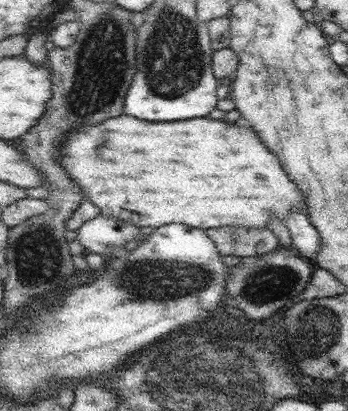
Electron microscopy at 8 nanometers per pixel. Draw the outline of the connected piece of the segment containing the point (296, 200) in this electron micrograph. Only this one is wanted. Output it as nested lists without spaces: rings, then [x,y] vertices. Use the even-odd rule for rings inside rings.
[[[123,115],[123,117],[115,117],[111,121],[105,121],[103,125],[83,127],[83,129],[79,129],[79,131],[75,131],[71,135],[71,141],[67,141],[67,147],[63,151],[63,165],[83,185],[85,193],[103,209],[103,215],[109,215],[109,217],[115,217],[115,219],[123,219],[123,221],[135,221],[135,224],[143,227],[160,228],[163,225],[169,225],[169,223],[177,221],[177,223],[187,223],[187,225],[204,230],[225,226],[267,228],[267,225],[273,219],[279,218],[285,221],[291,212],[294,212],[297,208],[300,210],[305,209],[307,205],[306,194],[298,188],[297,182],[286,173],[277,154],[262,141],[262,138],[259,137],[259,132],[253,126],[245,128],[244,126],[236,125],[235,122],[218,120],[213,117],[203,117],[203,119],[194,119],[193,121],[181,120],[155,123],[155,121],[143,121],[139,117]]]

